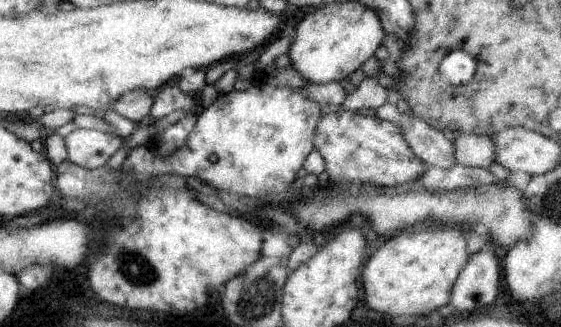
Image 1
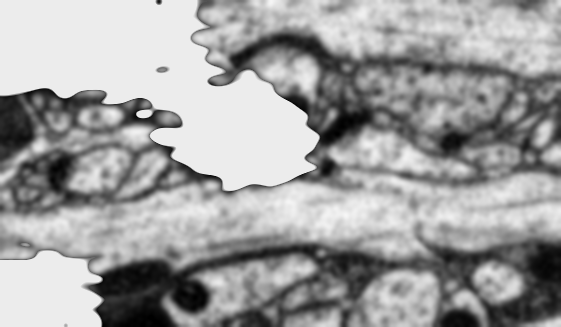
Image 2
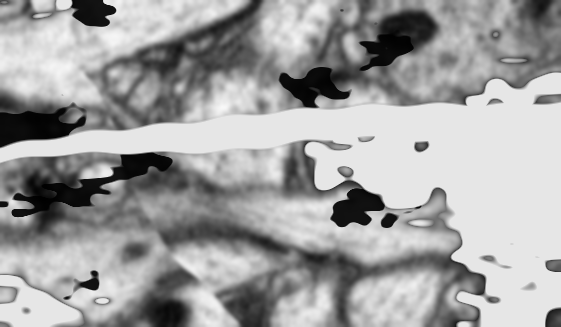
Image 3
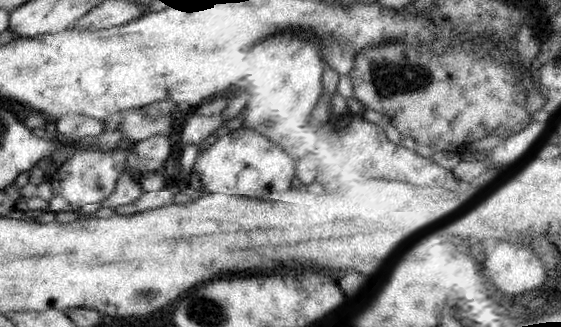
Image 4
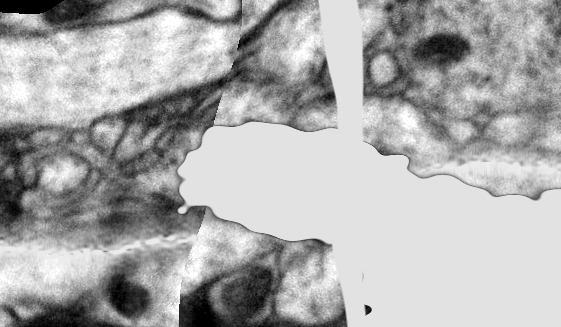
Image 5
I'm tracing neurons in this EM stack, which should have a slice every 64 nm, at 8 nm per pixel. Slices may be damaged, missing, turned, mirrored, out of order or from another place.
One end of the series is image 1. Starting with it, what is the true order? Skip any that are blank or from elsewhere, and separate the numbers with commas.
1, 5, 3, 4, 2

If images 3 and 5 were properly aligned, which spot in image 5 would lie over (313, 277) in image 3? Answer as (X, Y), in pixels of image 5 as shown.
(319, 248)

